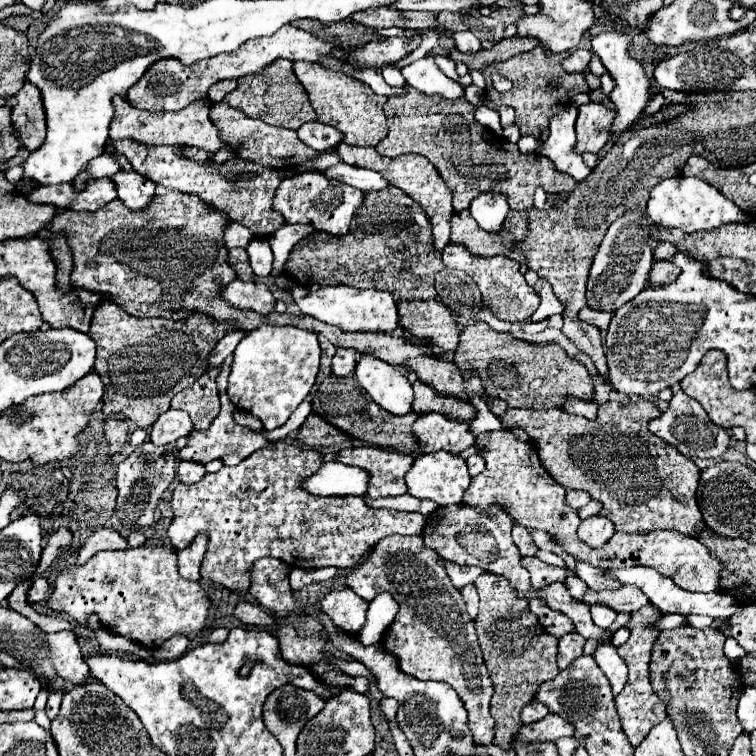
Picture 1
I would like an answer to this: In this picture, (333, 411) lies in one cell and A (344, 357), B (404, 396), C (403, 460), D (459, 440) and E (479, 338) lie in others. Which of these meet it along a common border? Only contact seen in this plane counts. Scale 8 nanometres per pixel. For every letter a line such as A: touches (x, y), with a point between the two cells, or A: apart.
A: touches (341, 376)
B: touches (363, 388)
C: touches (390, 449)
D: touches (413, 435)
E: apart

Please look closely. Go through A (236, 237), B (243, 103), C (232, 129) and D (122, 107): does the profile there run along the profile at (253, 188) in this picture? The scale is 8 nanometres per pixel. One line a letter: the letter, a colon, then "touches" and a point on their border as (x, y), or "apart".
A: touches (244, 227)
B: apart
C: touches (258, 163)
D: touches (143, 143)

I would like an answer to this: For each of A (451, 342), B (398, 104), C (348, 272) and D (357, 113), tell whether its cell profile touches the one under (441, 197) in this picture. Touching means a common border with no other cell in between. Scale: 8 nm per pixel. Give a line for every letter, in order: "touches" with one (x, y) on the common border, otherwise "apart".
A: apart
B: touches (430, 163)
C: touches (423, 210)
D: touches (357, 145)

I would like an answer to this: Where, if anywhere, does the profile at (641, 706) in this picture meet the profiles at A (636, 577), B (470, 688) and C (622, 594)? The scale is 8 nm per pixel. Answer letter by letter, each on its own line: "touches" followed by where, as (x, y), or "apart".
A: touches (656, 607)
B: apart
C: touches (639, 607)

